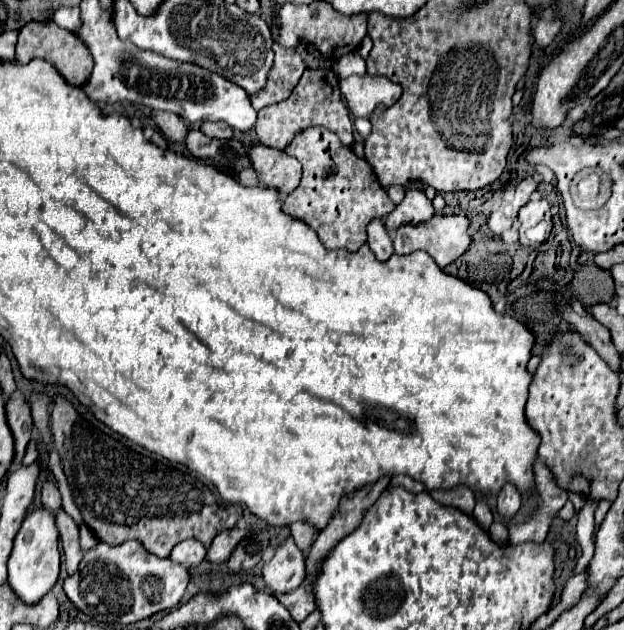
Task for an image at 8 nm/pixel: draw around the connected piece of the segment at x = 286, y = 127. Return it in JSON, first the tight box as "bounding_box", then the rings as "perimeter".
{"bounding_box":[254,69,354,149],"perimeter":[[[306,69],[286,101],[268,105],[258,111],[258,121],[256,121],[254,129],[256,129],[256,137],[262,145],[268,145],[274,149],[284,149],[296,133],[300,133],[306,127],[314,127],[314,125],[322,125],[322,127],[338,133],[338,137],[344,145],[350,145],[354,141],[352,117],[350,117],[350,111],[346,109],[346,105],[342,103],[342,95],[338,89],[338,77],[332,71],[316,73],[312,69]]]}

